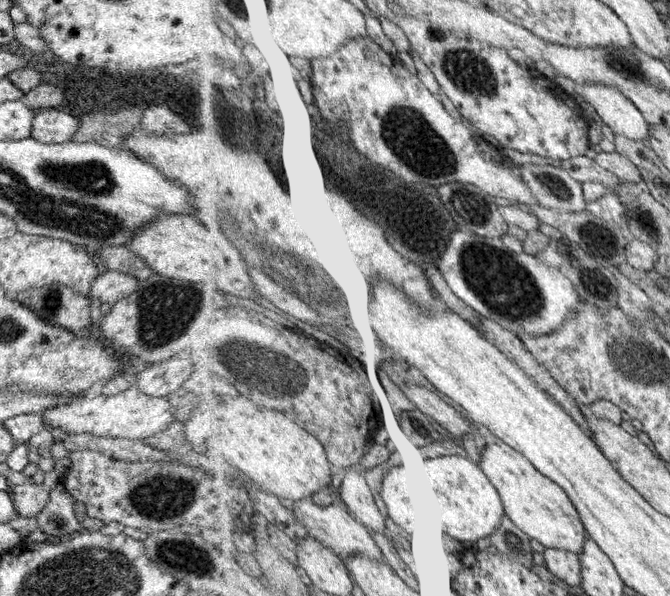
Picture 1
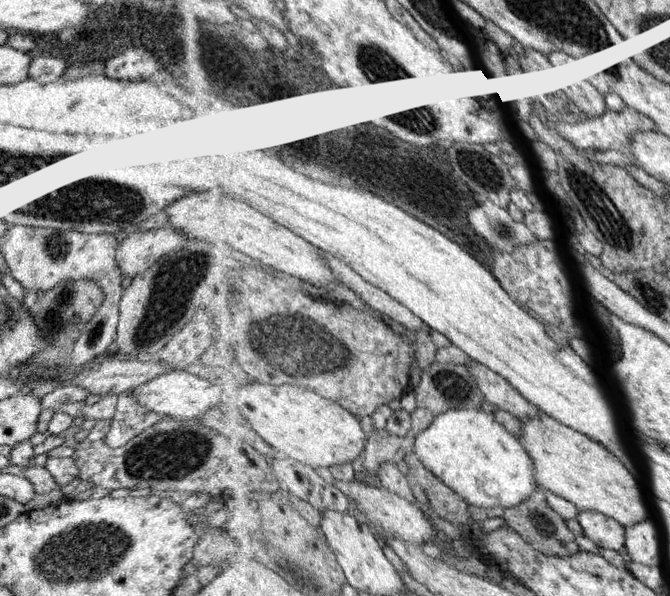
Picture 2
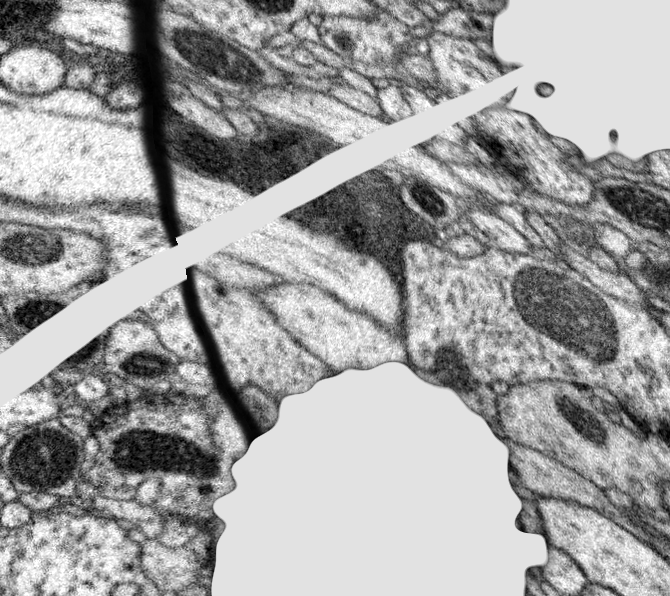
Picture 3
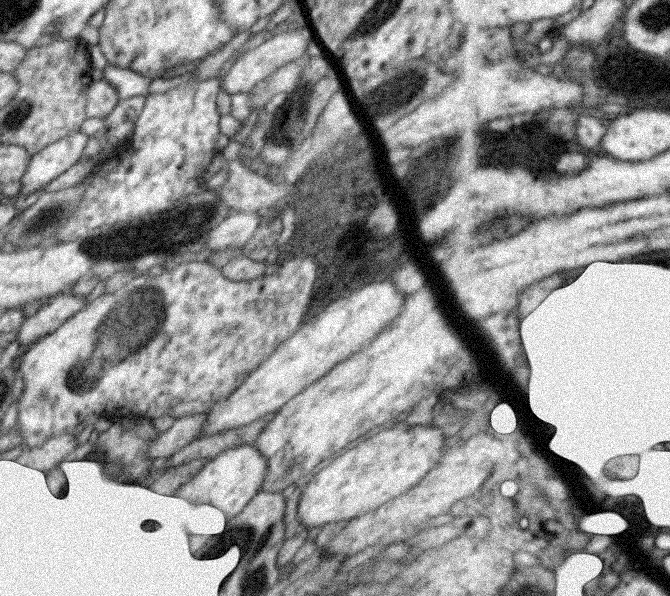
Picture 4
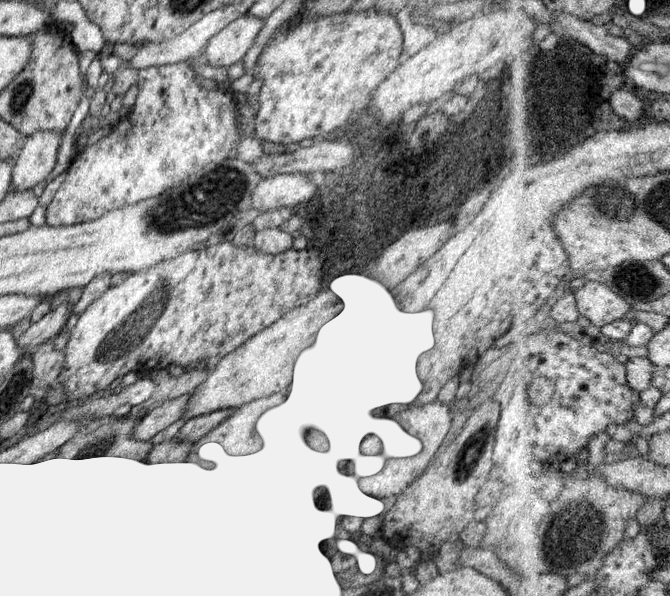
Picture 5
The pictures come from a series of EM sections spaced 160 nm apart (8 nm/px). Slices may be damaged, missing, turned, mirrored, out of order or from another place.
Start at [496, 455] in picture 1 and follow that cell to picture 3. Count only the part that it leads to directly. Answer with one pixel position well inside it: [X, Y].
[613, 556]

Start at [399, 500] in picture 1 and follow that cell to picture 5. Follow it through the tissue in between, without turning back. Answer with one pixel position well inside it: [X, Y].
[244, 447]

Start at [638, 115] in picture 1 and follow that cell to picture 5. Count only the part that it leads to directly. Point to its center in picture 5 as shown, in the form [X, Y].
[37, 157]

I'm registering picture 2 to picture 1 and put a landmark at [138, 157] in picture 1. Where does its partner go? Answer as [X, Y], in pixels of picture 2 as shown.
[122, 97]

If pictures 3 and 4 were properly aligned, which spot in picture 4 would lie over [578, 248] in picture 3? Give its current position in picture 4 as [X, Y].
[122, 255]

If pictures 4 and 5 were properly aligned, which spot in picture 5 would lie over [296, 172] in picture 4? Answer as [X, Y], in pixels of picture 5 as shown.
[307, 138]

